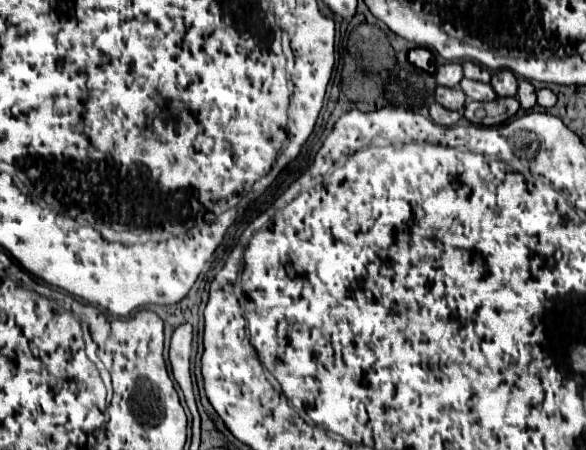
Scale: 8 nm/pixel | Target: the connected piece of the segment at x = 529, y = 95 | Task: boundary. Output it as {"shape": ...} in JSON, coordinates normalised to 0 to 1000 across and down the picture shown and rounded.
{"shape":[[[891,178],[891,182],[884,187],[884,209],[881,209],[881,218],[884,218],[884,227],[887,227],[887,236],[891,236],[894,244],[904,244],[904,240],[915,231],[915,196],[911,196],[901,178]]]}

